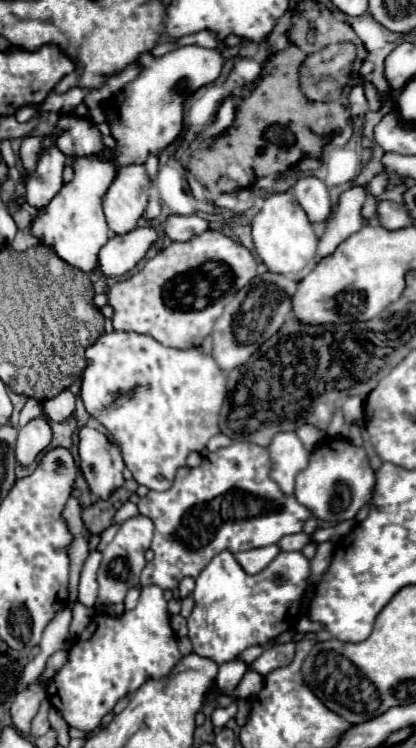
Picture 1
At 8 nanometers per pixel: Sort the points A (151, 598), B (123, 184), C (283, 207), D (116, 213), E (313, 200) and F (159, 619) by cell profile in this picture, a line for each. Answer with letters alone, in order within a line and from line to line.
A F
B D
C
E

